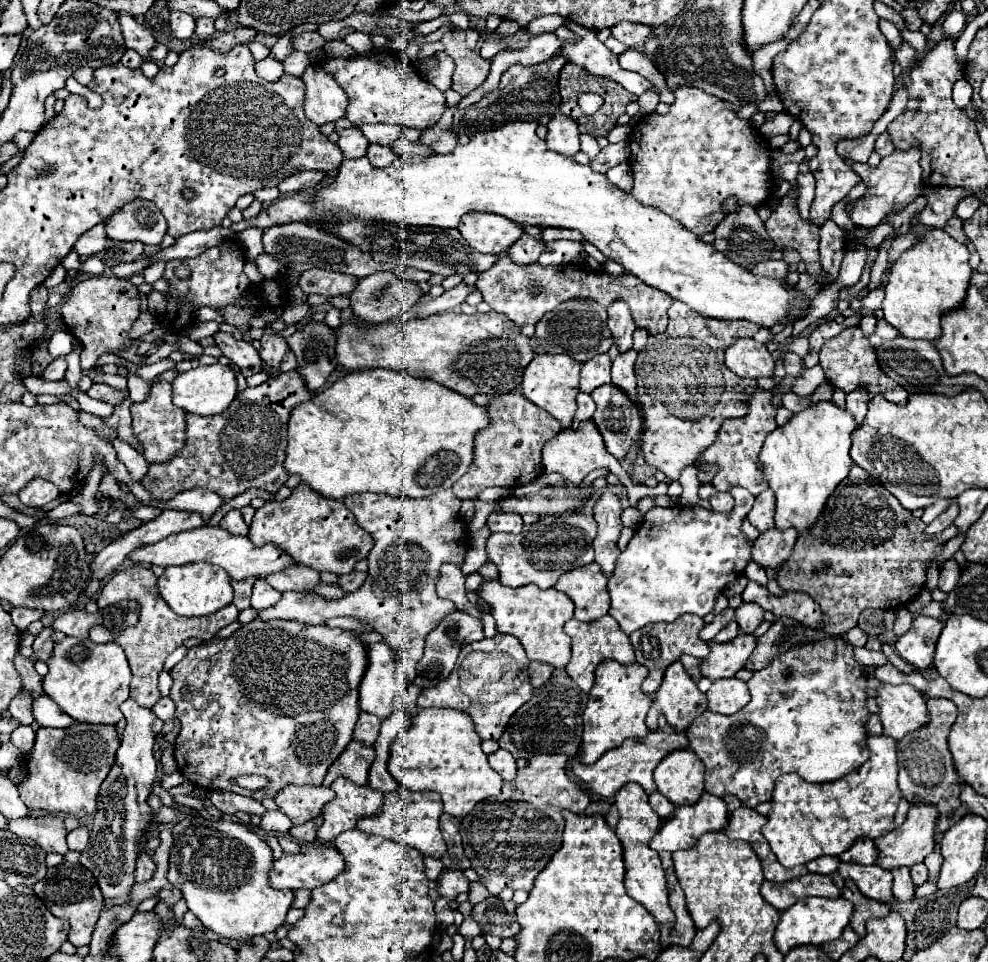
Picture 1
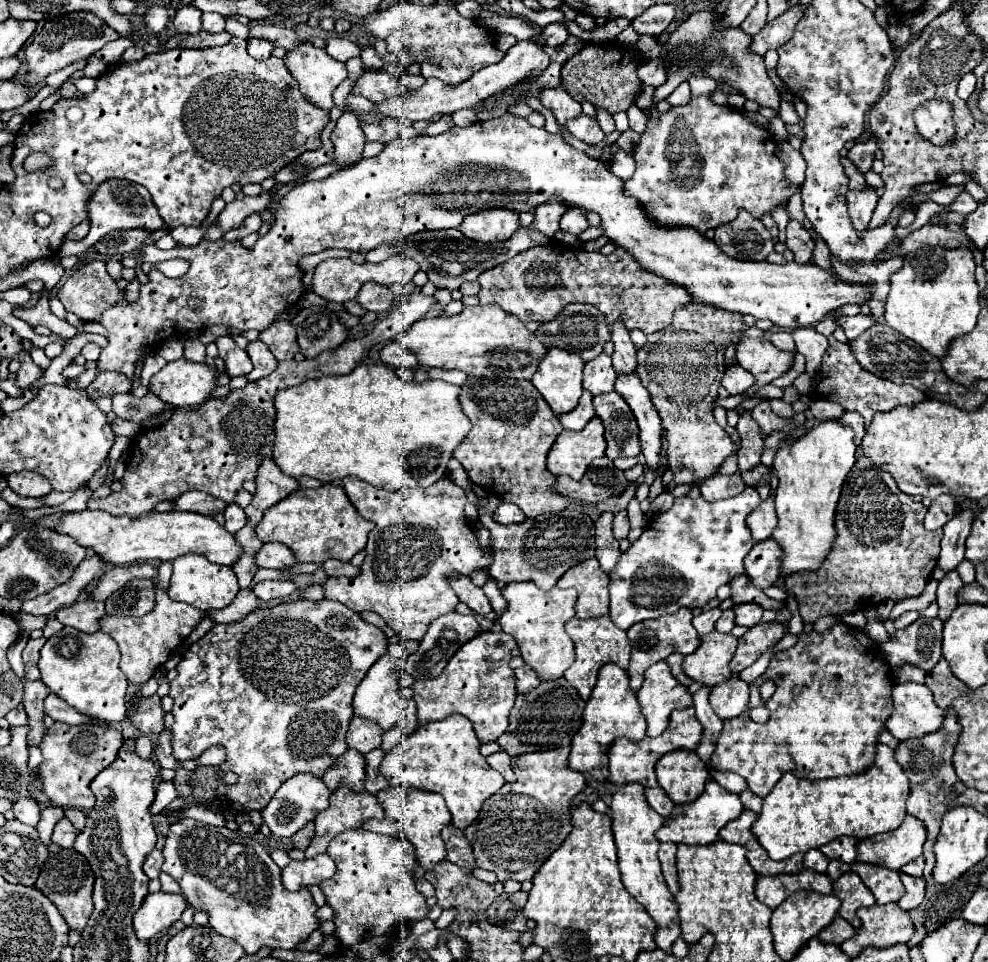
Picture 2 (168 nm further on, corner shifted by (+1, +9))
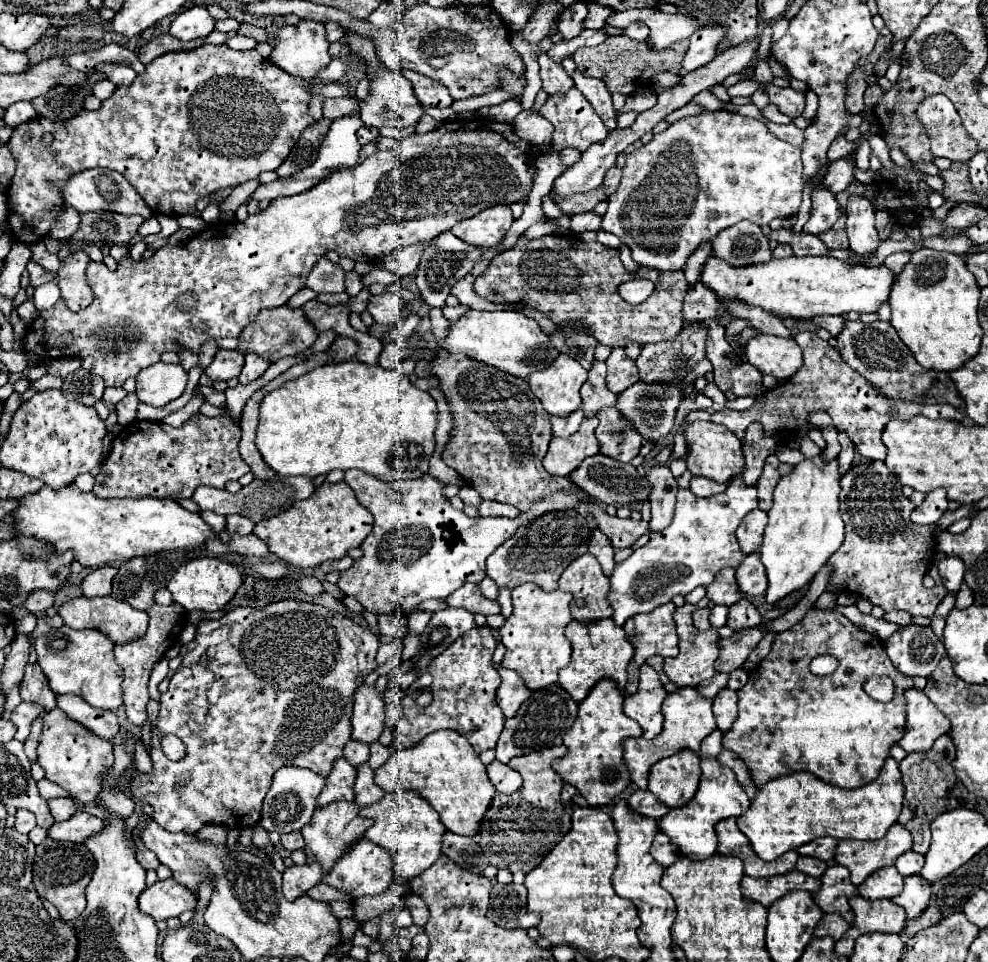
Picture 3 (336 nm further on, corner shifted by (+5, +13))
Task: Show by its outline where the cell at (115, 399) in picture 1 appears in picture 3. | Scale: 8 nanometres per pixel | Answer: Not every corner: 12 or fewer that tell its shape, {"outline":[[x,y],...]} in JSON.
{"outline":[[77,369],[63,379],[67,399],[93,407],[105,391],[101,377]]}

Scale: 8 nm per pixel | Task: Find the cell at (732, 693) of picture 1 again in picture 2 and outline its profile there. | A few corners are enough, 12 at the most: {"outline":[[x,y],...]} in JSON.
{"outline":[[727,679],[711,689],[719,719],[741,715],[749,683]]}

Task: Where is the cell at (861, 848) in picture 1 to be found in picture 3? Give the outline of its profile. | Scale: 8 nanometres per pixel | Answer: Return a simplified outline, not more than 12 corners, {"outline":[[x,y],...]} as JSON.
{"outline":[[819,837],[799,847],[799,855],[829,861],[835,839]]}

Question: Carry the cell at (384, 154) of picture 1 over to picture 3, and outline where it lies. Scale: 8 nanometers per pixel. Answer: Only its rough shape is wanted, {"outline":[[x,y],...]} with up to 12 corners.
{"outline":[[345,31],[371,91],[359,117],[377,129],[417,125],[411,81],[379,61],[371,39]]}

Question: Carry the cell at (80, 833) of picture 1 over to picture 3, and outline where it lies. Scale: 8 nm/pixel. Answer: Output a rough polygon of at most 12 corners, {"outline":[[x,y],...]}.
{"outline":[[49,799],[55,821],[73,817],[77,807],[71,799]]}

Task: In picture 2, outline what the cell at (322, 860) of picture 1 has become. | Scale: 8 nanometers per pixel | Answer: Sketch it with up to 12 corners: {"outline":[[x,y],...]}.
{"outline":[[321,853],[291,861],[281,871],[289,891],[319,885],[337,871],[335,861]]}

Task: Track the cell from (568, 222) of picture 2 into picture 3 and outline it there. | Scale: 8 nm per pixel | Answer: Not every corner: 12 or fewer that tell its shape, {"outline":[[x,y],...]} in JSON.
{"outline":[[597,213],[571,217],[571,231],[601,231]]}

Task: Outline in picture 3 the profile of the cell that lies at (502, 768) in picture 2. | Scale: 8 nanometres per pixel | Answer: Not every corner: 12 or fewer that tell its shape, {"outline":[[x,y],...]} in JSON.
{"outline":[[493,761],[489,781],[503,795],[521,787],[521,775]]}

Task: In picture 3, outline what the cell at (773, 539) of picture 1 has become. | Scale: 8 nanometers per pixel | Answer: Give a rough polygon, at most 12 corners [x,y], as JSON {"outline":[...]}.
{"outline":[[759,553],[737,567],[737,587],[743,595],[763,595],[767,575]]}

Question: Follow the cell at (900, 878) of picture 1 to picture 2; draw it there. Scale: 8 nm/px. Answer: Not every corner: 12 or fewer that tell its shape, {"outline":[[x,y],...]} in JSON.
{"outline":[[899,873],[905,895],[899,907],[909,911],[925,897],[925,881]]}

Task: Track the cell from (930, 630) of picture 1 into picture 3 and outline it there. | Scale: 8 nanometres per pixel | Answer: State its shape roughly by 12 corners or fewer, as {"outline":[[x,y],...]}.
{"outline":[[907,625],[885,641],[903,675],[931,677],[945,645]]}

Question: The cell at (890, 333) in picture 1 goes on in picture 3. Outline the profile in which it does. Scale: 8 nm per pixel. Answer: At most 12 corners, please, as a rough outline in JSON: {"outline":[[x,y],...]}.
{"outline":[[843,317],[809,319],[827,329],[833,337],[841,333]]}

